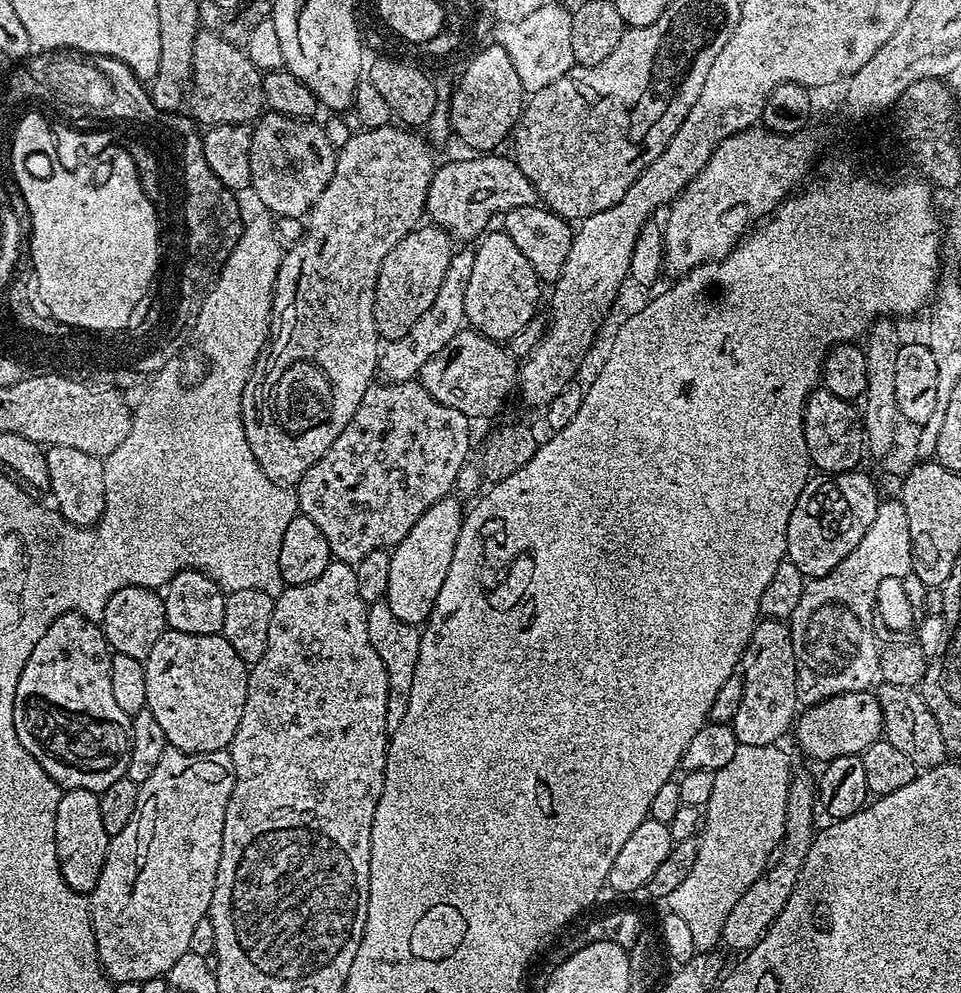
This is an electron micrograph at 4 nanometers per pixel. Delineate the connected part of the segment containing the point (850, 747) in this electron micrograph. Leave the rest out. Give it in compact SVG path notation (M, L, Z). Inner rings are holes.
M868 690L832 696L821 704L811 705L805 712L808 713L805 716L803 713L795 721L794 736L796 732L796 740L800 743L801 750L820 760L819 762L827 762L839 756L857 755L866 746L881 739L884 731L884 711L880 709L879 699Z

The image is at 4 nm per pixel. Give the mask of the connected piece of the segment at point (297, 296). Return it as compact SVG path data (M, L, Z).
M387 126L360 130L357 136L352 136L344 145L342 143L339 145L336 157L336 172L330 178L326 190L322 190L316 205L308 213L304 236L301 237L299 243L293 243L287 249L286 259L282 264L285 273L300 272L296 276L296 289L292 292L292 301L284 308L285 320L280 324L281 336L277 340L275 337L271 341L270 351L257 363L248 381L248 387L244 390L242 401L244 433L248 439L250 450L254 454L256 461L262 466L264 473L276 484L285 486L299 484L302 474L306 474L306 470L310 470L310 466L314 466L314 462L318 462L318 458L322 458L326 454L326 450L330 450L334 438L338 438L338 434L342 434L342 430L346 430L346 426L354 418L354 414L366 394L368 385L373 383L374 377L378 372L378 357L382 351L382 344L376 335L376 323L374 322L376 279L386 254L390 254L390 250L394 250L394 246L398 246L401 238L407 236L409 232L413 231L423 221L420 219L425 219L428 206L428 187L438 167L438 160L432 157L432 152L428 149L429 141L427 139L424 141L422 137L415 136L412 133L415 131L409 130L407 127L394 127Z

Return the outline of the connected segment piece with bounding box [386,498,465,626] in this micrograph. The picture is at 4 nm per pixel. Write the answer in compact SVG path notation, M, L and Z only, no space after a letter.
M452 499L434 502L430 510L418 518L410 534L406 534L406 538L402 538L402 542L391 549L390 586L386 603L407 624L420 626L427 621L436 609L442 582L446 582L446 574L450 574L450 562L454 562L454 546L458 546L460 527L465 518L465 513L460 512L461 501Z

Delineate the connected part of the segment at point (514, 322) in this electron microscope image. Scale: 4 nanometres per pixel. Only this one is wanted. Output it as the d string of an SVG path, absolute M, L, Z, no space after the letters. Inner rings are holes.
M503 230L491 232L489 231L475 245L474 270L470 270L470 282L466 282L464 319L481 336L489 336L497 342L512 342L515 341L516 335L531 322L532 317L537 315L536 303L540 300L542 281L536 275L534 266L530 266L530 262L526 262L526 254L522 254L522 250L518 250L518 246L514 246L512 239Z

